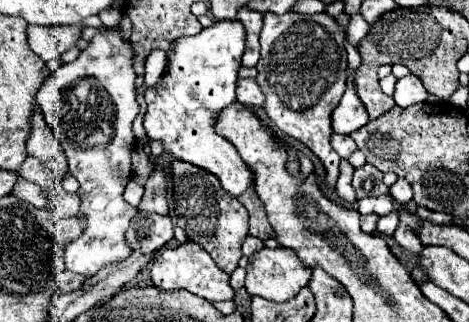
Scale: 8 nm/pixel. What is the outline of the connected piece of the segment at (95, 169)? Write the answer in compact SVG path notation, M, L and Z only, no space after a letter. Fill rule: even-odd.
M107 28L107 32L97 34L85 50L81 50L79 58L69 64L61 64L55 74L51 74L45 84L37 92L37 106L51 126L55 138L59 140L67 162L69 174L77 178L81 184L79 198L81 198L81 214L85 220L83 236L75 242L65 246L65 266L71 272L81 276L93 276L107 264L119 264L131 256L133 248L129 248L125 240L125 232L129 228L131 218L137 214L137 208L123 200L123 190L131 180L131 152L135 150L135 134L131 124L139 112L139 104L135 100L135 70L133 70L133 48L131 44L121 40L119 28ZM101 128L111 128L111 138L105 136Z

